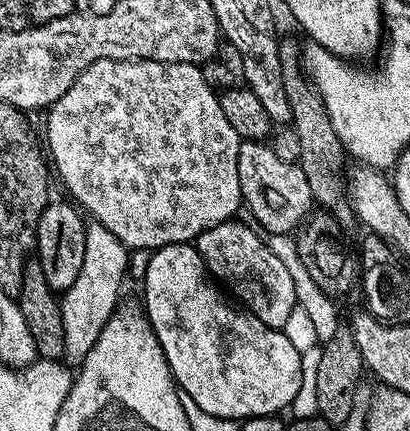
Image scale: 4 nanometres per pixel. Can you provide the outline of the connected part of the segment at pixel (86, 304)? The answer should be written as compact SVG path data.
M94 220L87 222L85 232L85 261L81 264L81 273L68 290L62 291L59 307L65 316L71 314L103 314L110 316L120 305L119 289L123 286L123 277L127 274L129 251L109 228Z

